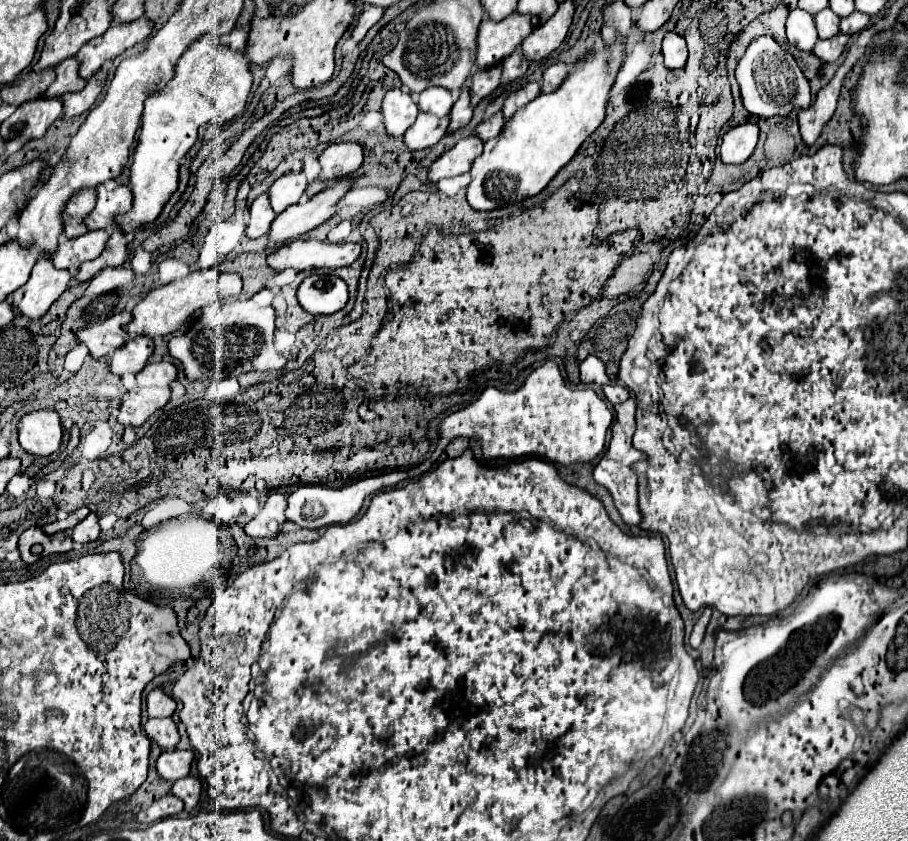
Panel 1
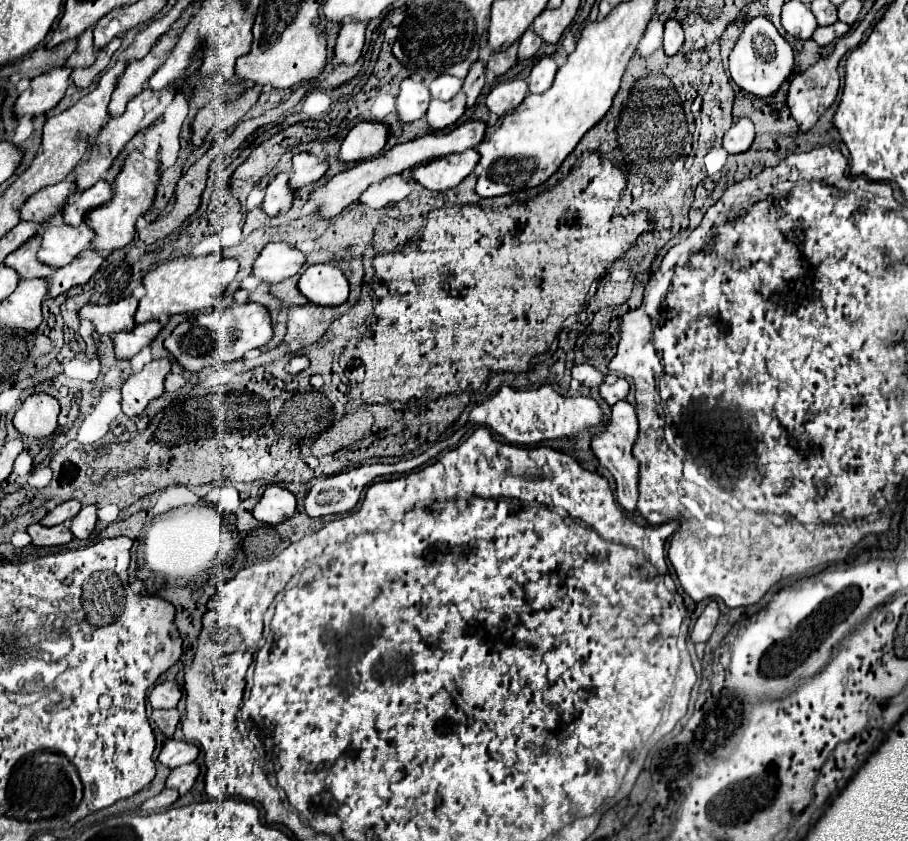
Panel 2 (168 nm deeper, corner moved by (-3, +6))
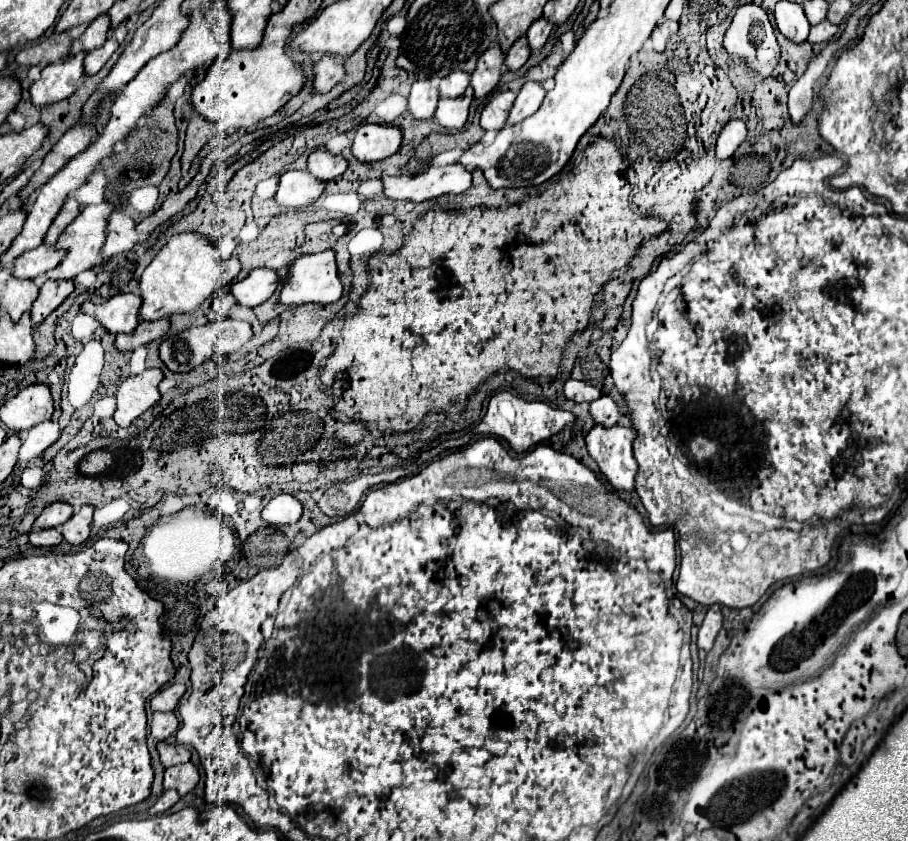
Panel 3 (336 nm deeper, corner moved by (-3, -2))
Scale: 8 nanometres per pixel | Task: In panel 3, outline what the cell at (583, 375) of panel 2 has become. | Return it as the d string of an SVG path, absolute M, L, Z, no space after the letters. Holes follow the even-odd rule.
M571 378L565 382L565 396L567 396L567 400L573 400L573 402L593 402L593 400L601 398L603 394L591 382Z

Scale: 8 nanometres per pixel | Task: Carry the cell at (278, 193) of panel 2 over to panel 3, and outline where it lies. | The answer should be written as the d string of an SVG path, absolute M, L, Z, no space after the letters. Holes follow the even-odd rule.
M291 170L281 176L275 202L283 208L305 208L313 204L323 192L323 182L313 180L305 170Z

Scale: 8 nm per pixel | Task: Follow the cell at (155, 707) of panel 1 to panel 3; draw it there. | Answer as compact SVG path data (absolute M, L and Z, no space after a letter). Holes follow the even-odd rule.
M173 682L169 686L165 686L163 690L159 690L153 698L151 698L151 710L155 712L169 712L175 710L179 704L179 698L185 694L185 684Z

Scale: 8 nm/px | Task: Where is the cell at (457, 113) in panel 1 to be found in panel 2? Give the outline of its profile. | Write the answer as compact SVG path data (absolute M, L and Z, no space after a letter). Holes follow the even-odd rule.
M477 60L471 66L467 78L463 80L463 92L467 94L467 106L469 108L475 104L475 100L477 100L481 88L483 88L483 84L485 84L485 62Z

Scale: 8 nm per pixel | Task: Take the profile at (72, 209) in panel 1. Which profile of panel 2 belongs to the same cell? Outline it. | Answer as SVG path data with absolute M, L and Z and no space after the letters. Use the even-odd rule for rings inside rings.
M63 180L59 184L41 188L33 196L29 196L29 200L25 200L25 204L19 208L19 218L31 222L43 222L47 218L53 218L55 214L59 216L69 196L73 196L73 192L75 182L71 180Z

